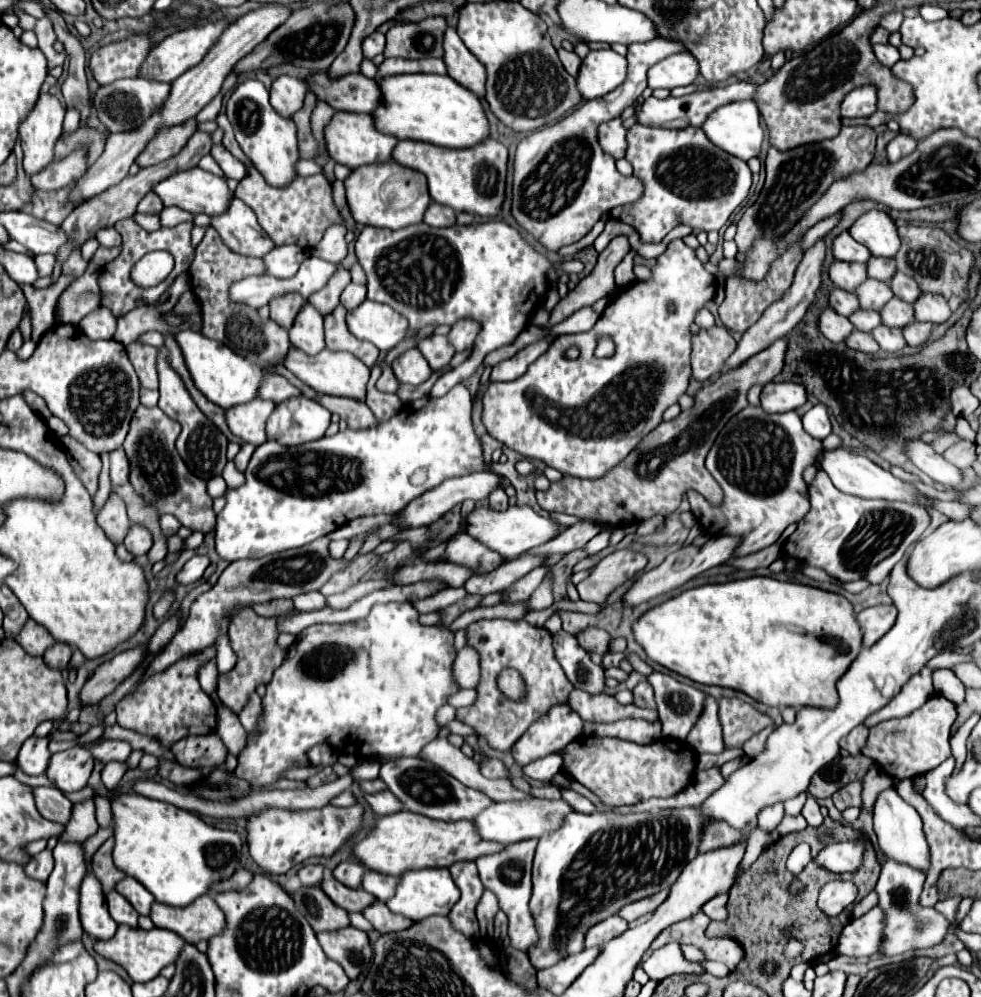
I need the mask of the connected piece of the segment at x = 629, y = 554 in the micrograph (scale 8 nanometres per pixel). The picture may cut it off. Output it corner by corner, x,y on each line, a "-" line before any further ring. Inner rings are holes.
621,549
605,559
601,559
593,573
577,585
579,597
583,601
595,601
605,603
605,597
615,591
619,585
623,585
629,577
639,573
647,565
647,557
633,549

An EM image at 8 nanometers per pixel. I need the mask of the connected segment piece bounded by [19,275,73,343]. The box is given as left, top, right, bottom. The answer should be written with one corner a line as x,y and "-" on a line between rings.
61,275
57,279
57,283
45,287
45,289
35,289
33,285
19,284
23,289
25,297
27,297
27,303
29,303
29,309
31,309
31,317
33,317
33,341
37,343
41,339
41,335
55,325
53,321
53,309
55,309
55,303
57,303
57,297
59,293
69,285
73,283
71,281
71,275

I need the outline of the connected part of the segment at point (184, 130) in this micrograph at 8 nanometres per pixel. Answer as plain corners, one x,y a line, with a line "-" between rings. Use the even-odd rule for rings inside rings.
195,119
185,121
185,125
177,125
177,129
165,129
165,133
159,133
159,139
153,139
147,145
145,153
141,153
141,157
137,157
137,163
141,167
149,167
149,165
157,165
165,159
171,159
185,147
185,143
189,141
189,137
195,131
197,131

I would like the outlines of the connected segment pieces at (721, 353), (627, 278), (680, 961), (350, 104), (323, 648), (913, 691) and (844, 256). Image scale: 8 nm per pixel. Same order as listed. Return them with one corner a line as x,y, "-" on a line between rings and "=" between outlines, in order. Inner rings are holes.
721,325
713,329
701,329
697,335
693,335
693,379
707,381
711,375
719,373
725,359
733,353
735,345
737,343
731,333
=
633,251
617,265
615,269
615,281
617,285
627,285
627,283
633,283
635,281
635,275
633,275
=
667,943
655,949
641,963
641,967
653,981
663,981
665,977
675,973
703,973
703,967
699,963
691,963
683,957
679,943
=
325,73
313,75
307,79
307,83
311,85
311,89
315,91
317,97
321,97
323,101
327,101
333,109
337,111
349,111
349,113
373,113
379,105
381,105
381,89
377,85
375,79
367,79
361,73
353,73
353,75
345,75
339,77
337,81
329,81
329,77
325,77
=
409,603
373,605
365,619
343,625
313,625
303,629
287,649
285,661
275,669
261,701
261,715
255,731
237,755
237,777
245,777
253,787
265,787
281,779
293,767
307,767
307,751
315,745
329,745
335,751
357,757
419,757
423,747
439,735
435,713
461,689
453,675
457,649
449,627
421,625
419,611
=
923,667
917,675
913,675
903,689
877,713
873,713
871,717
867,717
865,725
873,727
885,719
893,719
893,717
907,717
911,715
915,709
919,709
921,705
925,705
925,701
933,695
933,683
931,683
931,669
=
841,233
833,241
833,255
835,255
835,259
849,261
849,263
865,263
871,259
869,249
865,249
865,245
857,243
849,233

